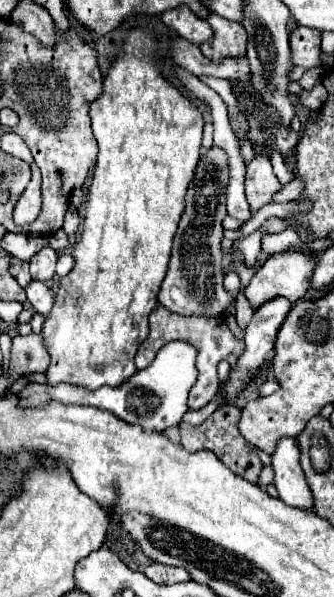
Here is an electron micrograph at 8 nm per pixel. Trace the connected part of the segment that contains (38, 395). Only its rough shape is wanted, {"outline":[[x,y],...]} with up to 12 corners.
{"outline":[[190,343],[164,345],[120,387],[28,383],[22,407],[92,405],[146,433],[188,411],[196,383]]}

